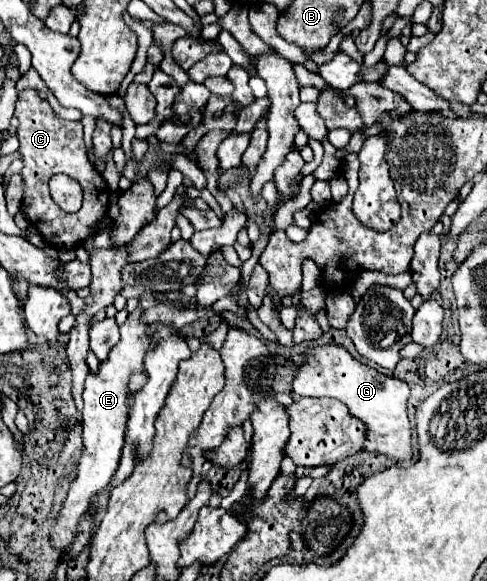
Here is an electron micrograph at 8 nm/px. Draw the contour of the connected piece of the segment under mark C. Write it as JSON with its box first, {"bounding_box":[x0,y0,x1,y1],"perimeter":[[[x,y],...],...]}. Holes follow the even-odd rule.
{"bounding_box":[16,89,110,249],"perimeter":[[[26,89],[18,95],[16,117],[20,119],[20,127],[16,135],[20,139],[20,153],[24,161],[22,177],[26,183],[22,211],[28,217],[28,221],[40,229],[40,233],[46,237],[46,241],[52,247],[72,249],[82,239],[90,237],[90,227],[96,225],[96,221],[108,213],[108,203],[110,203],[110,191],[104,177],[88,161],[82,123],[64,121],[62,117],[58,117],[54,109],[48,105],[48,101],[42,101],[34,89]],[[56,173],[66,173],[82,185],[84,205],[78,213],[66,213],[52,201],[48,191],[48,181]]]}

